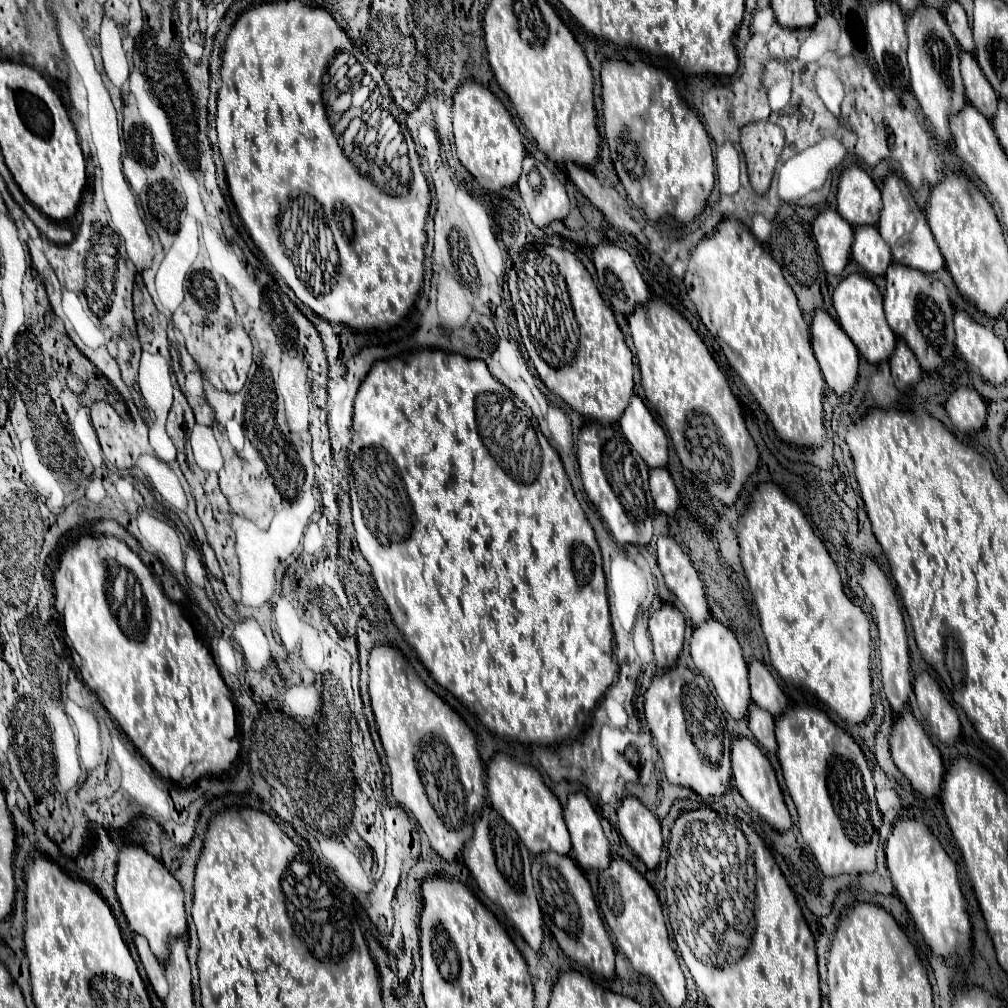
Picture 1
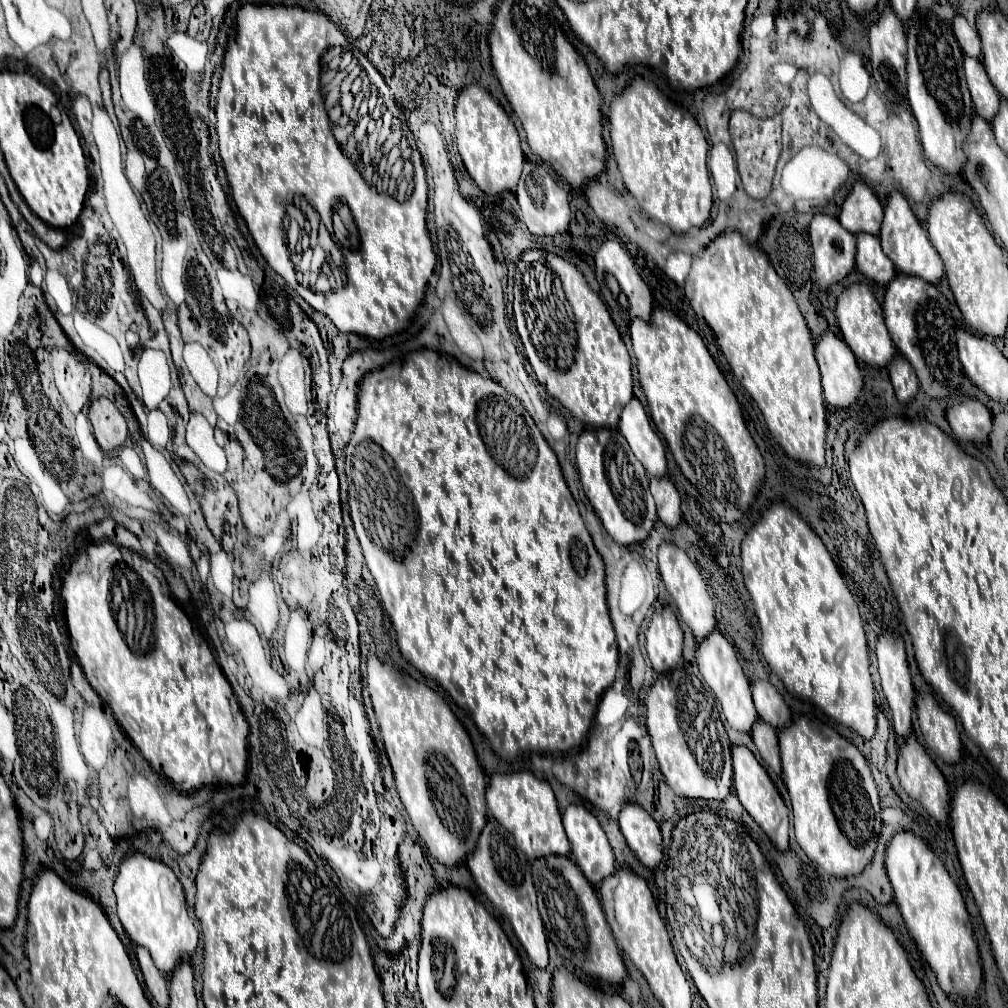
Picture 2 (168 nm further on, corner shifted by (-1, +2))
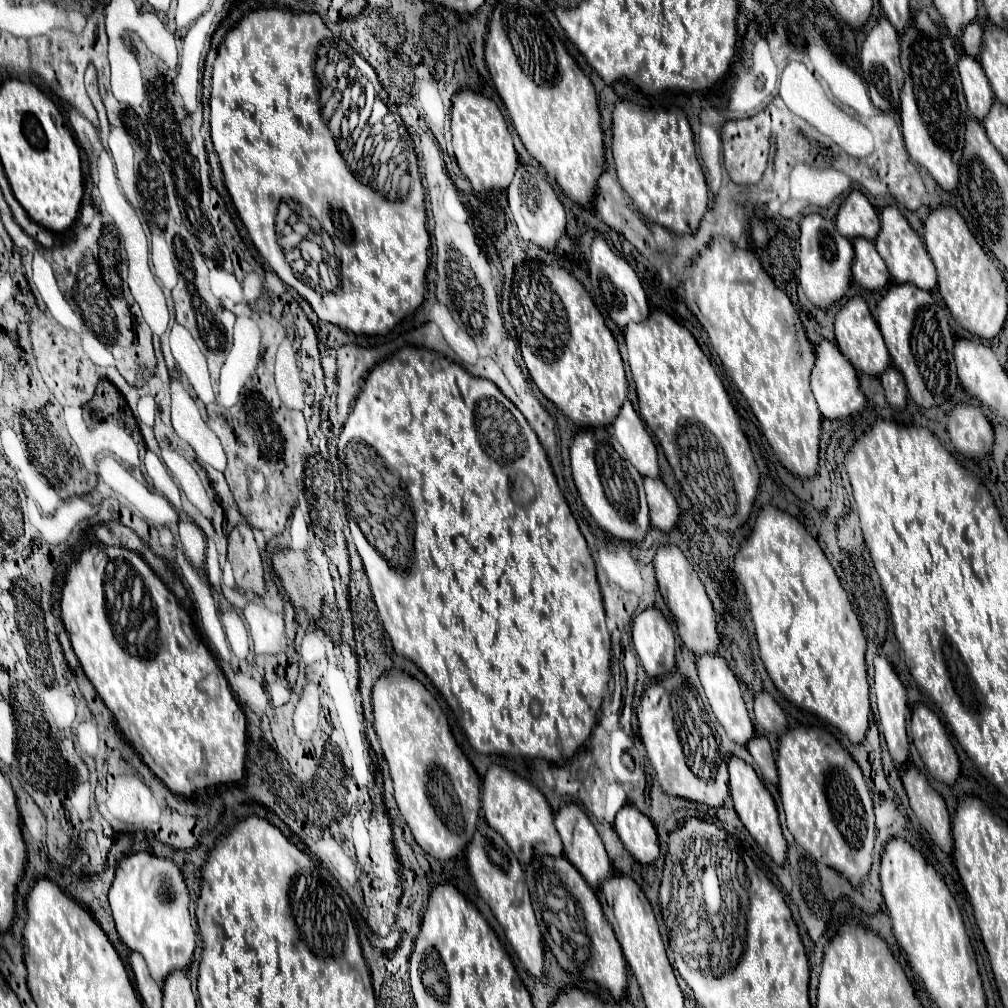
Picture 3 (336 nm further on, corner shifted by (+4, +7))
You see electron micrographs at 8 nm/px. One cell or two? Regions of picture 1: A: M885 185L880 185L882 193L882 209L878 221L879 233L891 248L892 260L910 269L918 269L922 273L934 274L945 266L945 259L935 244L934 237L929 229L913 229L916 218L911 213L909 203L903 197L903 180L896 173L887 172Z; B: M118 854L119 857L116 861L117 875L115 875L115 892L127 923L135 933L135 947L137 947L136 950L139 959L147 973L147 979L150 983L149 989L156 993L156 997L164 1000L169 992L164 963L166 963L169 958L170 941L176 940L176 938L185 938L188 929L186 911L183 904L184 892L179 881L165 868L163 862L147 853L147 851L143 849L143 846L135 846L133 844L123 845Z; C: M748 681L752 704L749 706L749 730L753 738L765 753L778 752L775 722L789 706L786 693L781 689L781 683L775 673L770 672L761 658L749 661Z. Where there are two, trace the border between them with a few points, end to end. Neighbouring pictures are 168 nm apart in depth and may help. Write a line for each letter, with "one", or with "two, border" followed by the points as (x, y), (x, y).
A: one
B: two, border (135, 934), (140, 934), (145, 939), (152, 954), (163, 964)
C: two, border (752, 704), (763, 708), (776, 719)

